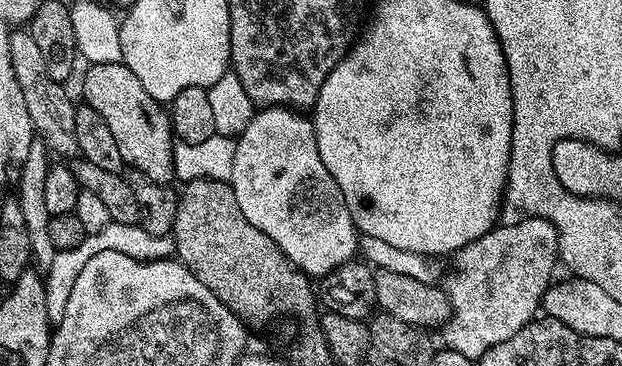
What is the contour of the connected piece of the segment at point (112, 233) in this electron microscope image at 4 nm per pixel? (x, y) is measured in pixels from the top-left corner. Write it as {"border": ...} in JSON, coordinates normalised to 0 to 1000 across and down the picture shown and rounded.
{"border":[[[180,604],[164,631],[145,637],[137,645],[135,661],[124,675],[92,699],[90,716],[74,746],[74,787],[77,795],[77,874],[84,883],[93,883],[106,850],[106,817],[113,817],[113,784],[119,784],[119,762],[125,762],[125,740],[151,708],[164,686],[178,691],[195,691],[206,697],[209,708],[223,713],[262,713],[275,705],[283,686],[283,667],[277,661],[275,645],[256,648],[241,642],[236,631],[222,615],[204,615]]]}

